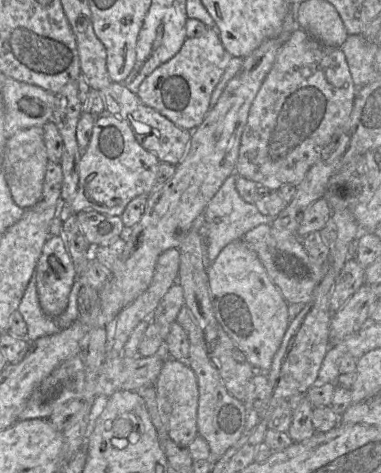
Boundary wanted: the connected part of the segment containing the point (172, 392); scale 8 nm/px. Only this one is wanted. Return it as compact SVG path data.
M165 354L162 369L154 382L157 396L167 399L171 405L165 425L168 437L178 446L187 447L197 436L198 385L193 370L184 361L170 358Z

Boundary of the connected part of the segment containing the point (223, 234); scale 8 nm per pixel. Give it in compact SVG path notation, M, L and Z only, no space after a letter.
M235 172L224 181L203 212L202 237L205 239L207 265L217 258L225 246L231 242L242 240L243 236L251 229L262 224L270 225L274 220L273 217L262 215L255 204L249 204L242 199L236 189L237 177Z

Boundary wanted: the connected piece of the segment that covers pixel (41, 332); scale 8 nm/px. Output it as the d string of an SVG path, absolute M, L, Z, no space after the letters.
M35 270L17 309L27 324L28 341L56 334L71 326L79 318L78 295L81 288L81 283L75 280L66 310L57 317L49 317L39 303Z

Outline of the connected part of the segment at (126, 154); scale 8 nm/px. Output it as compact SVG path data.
M114 115L95 116L96 121L87 147L83 150L79 163L79 182L71 203L60 200L57 217L63 222L71 215L81 211L96 211L105 216L121 216L130 201L141 195L150 195L155 189L155 180L160 161L150 151L144 149L136 140L129 125Z

